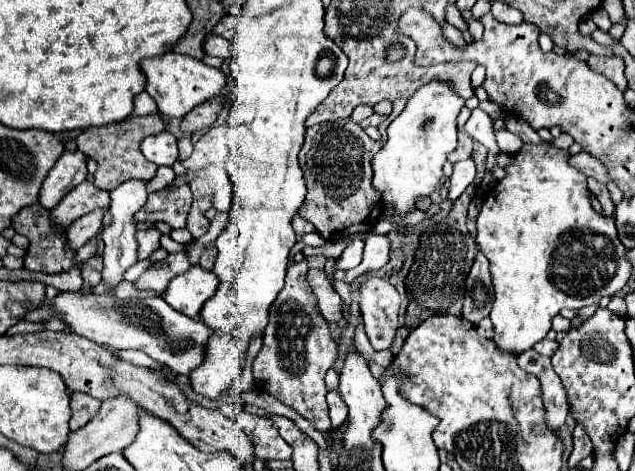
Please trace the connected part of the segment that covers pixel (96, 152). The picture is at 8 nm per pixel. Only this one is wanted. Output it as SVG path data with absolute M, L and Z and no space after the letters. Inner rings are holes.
M157 112L149 114L149 116L131 116L131 118L117 122L117 124L107 124L107 126L99 126L99 128L85 128L77 136L77 148L81 152L85 152L89 158L97 160L97 164L99 164L99 168L95 172L95 186L103 188L103 190L113 190L121 182L131 180L131 178L151 180L157 172L157 166L153 166L141 154L139 144L145 136L157 134L161 130L165 130L165 124Z

